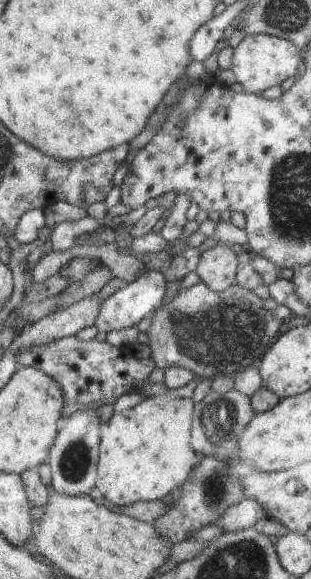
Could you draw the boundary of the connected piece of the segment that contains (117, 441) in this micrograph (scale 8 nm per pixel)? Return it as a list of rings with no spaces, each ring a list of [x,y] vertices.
[[[168,390],[166,393],[160,393],[158,396],[145,399],[140,405],[126,412],[120,412],[113,417],[107,424],[103,425],[103,442],[101,445],[101,460],[99,461],[100,481],[97,487],[106,499],[112,501],[115,505],[125,508],[139,502],[157,502],[160,499],[166,499],[168,495],[173,495],[176,491],[181,490],[187,481],[191,479],[191,475],[199,467],[204,453],[199,453],[193,445],[193,427],[195,422],[196,404],[190,399],[177,399],[174,397],[174,390]]]

